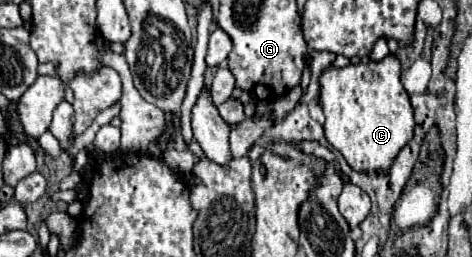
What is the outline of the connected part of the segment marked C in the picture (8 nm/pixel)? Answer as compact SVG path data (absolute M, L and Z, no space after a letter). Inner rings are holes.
M387 54L381 62L361 62L361 64L349 64L345 68L327 66L319 76L319 102L325 112L325 138L327 142L343 154L347 164L357 172L369 172L369 170L389 170L391 162L399 154L403 146L407 146L413 138L413 110L409 104L409 96L399 80L401 76L401 64L393 54Z

